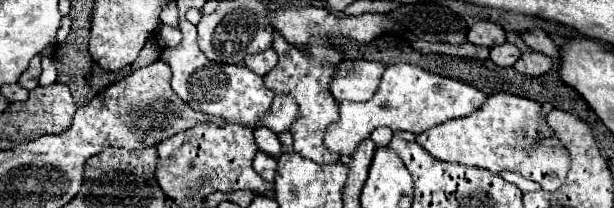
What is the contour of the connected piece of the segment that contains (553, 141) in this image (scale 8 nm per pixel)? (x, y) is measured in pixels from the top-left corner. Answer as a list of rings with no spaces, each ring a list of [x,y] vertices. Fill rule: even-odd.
[[[509,93],[489,95],[481,111],[477,109],[477,113],[469,117],[435,125],[417,135],[417,143],[435,159],[487,169],[497,175],[503,171],[515,171],[537,181],[545,191],[559,189],[569,171],[569,151],[547,125],[547,115],[541,113],[541,105]]]

